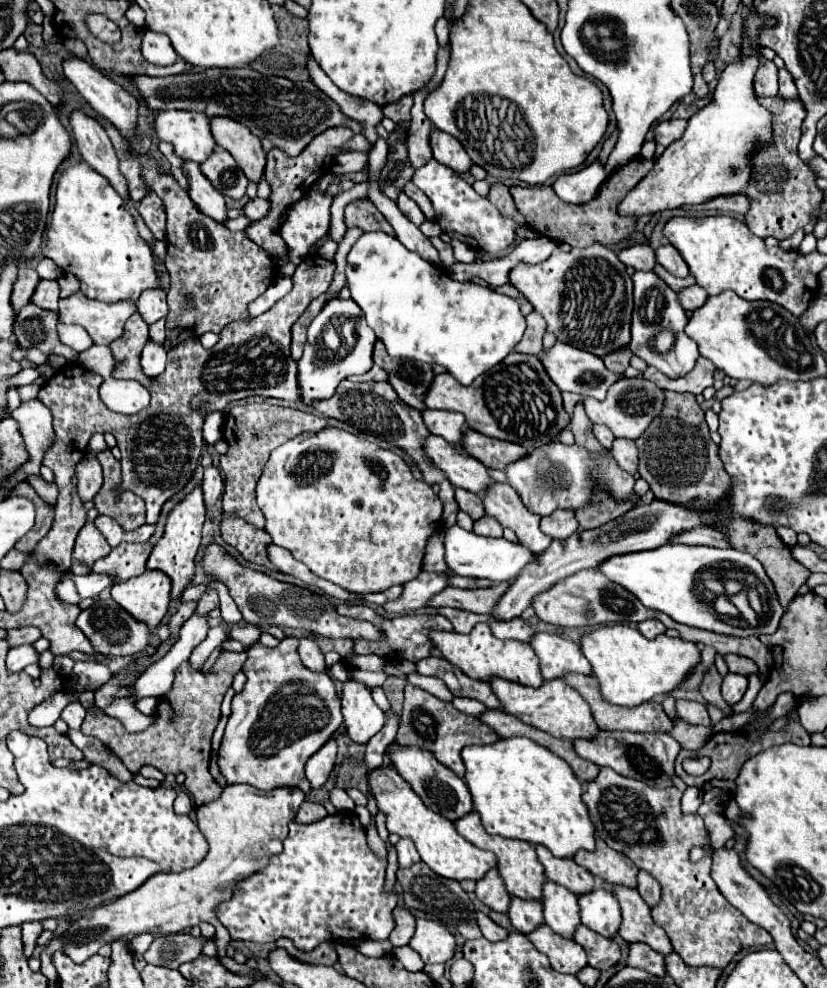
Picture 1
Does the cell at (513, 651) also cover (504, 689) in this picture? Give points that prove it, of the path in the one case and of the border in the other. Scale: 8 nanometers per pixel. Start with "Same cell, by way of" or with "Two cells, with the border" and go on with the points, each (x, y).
Two cells, with the border (489, 681), (491, 677), (500, 677), (523, 684), (524, 686), (538, 687), (542, 685), (544, 680)

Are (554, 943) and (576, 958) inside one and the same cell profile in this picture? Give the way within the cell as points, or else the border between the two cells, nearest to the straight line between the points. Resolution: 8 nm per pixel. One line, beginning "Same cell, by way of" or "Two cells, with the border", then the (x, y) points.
Same cell, by way of (571, 953)

